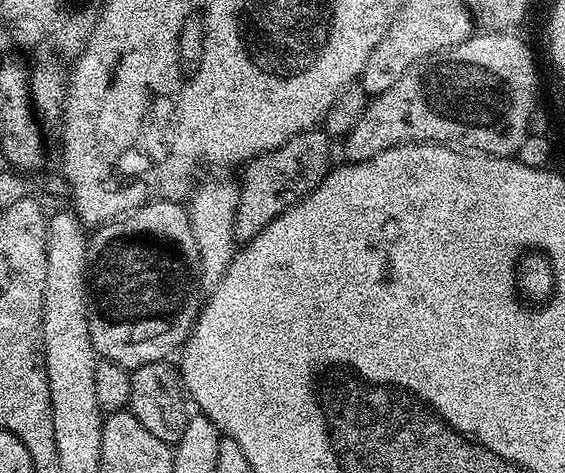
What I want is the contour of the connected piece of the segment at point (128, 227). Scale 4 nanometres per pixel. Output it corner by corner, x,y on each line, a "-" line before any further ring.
149,200
147,203
109,221
107,225
99,226
91,234
88,243
88,322
90,323
90,339
96,348
97,358
118,363
129,371
142,367
146,363
169,360
173,356
171,353
174,352
173,354
175,354
188,340
188,334
192,332
192,327
196,323
196,316
200,314
202,308
198,246
194,244
194,231
190,231
187,208
178,201
159,200

